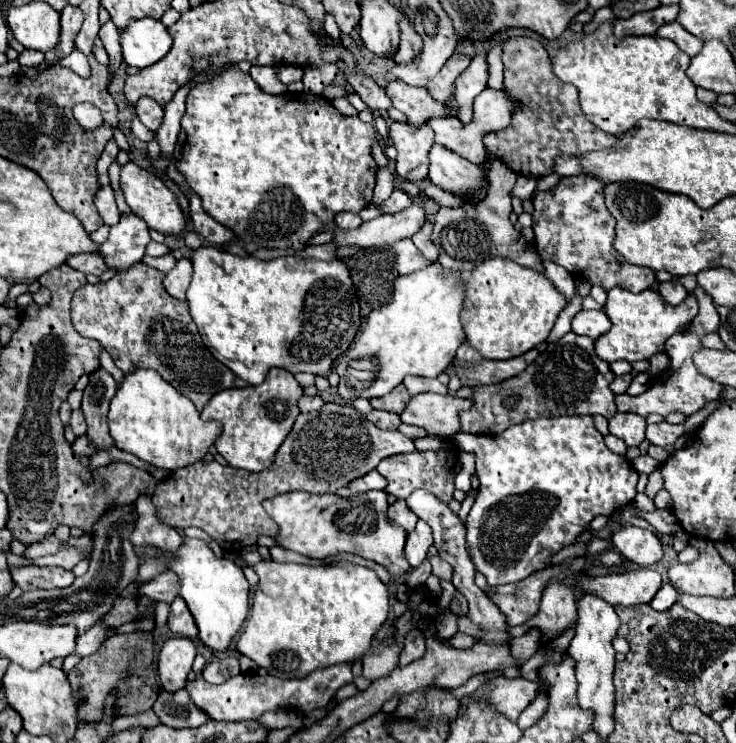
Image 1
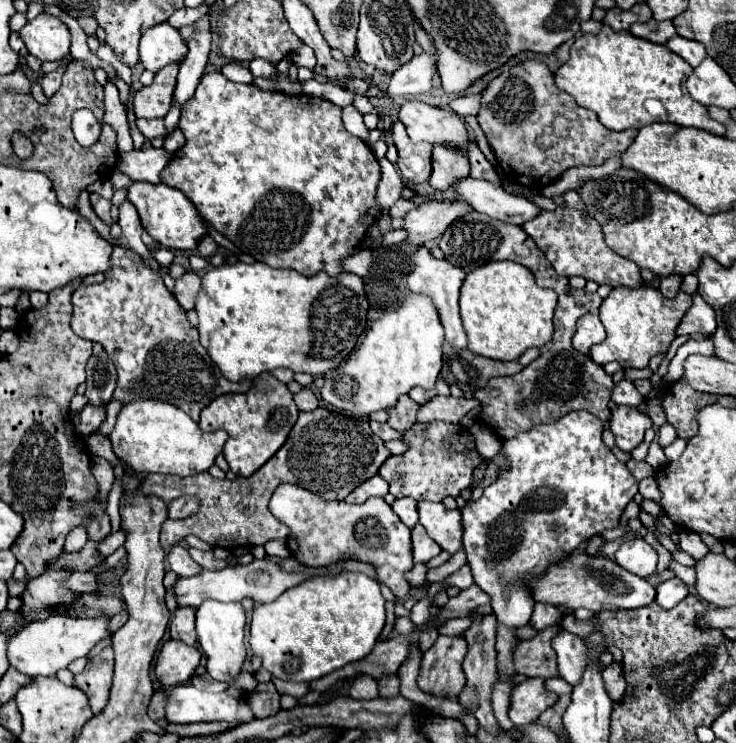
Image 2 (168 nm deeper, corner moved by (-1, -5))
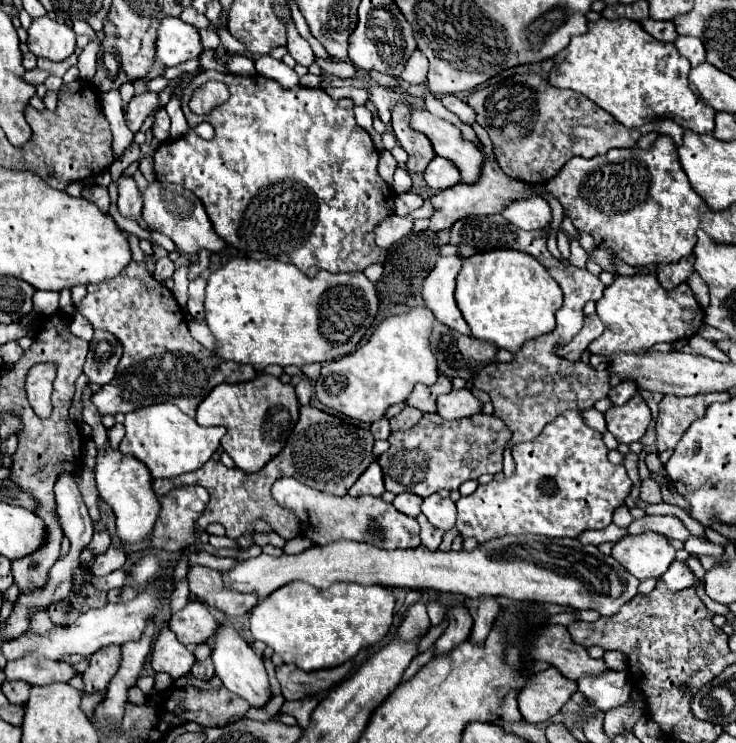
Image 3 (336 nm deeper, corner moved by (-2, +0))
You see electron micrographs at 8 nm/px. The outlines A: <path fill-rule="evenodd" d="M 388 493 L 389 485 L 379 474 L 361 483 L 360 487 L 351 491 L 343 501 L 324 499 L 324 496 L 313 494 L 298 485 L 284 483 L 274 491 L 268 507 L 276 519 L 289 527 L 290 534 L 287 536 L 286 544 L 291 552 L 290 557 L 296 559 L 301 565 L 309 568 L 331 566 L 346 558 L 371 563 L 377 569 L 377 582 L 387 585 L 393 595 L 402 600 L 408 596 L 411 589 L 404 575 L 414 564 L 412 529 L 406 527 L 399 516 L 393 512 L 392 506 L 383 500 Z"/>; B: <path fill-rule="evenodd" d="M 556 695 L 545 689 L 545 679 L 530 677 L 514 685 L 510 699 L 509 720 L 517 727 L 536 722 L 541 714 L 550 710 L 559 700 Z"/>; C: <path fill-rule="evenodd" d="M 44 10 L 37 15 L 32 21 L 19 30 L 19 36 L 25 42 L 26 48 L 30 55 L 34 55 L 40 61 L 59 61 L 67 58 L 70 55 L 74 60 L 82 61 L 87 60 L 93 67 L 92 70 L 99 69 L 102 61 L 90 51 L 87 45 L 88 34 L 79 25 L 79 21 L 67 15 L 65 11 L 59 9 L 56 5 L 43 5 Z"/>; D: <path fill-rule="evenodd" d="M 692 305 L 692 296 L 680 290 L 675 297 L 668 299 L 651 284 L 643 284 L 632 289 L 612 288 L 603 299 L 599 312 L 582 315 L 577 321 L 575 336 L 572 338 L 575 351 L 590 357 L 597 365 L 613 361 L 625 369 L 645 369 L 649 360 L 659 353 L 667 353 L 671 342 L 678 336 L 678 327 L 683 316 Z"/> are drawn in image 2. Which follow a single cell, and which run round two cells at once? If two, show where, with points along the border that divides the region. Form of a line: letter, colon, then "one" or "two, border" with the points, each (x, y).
A: two, border (382, 498), (380, 496), (370, 496), (362, 503), (348, 503), (343, 500)
B: one
C: two, border (43, 12), (56, 16), (66, 25), (70, 33), (68, 45), (70, 54)
D: two, border (597, 313), (606, 336), (589, 350), (588, 355)

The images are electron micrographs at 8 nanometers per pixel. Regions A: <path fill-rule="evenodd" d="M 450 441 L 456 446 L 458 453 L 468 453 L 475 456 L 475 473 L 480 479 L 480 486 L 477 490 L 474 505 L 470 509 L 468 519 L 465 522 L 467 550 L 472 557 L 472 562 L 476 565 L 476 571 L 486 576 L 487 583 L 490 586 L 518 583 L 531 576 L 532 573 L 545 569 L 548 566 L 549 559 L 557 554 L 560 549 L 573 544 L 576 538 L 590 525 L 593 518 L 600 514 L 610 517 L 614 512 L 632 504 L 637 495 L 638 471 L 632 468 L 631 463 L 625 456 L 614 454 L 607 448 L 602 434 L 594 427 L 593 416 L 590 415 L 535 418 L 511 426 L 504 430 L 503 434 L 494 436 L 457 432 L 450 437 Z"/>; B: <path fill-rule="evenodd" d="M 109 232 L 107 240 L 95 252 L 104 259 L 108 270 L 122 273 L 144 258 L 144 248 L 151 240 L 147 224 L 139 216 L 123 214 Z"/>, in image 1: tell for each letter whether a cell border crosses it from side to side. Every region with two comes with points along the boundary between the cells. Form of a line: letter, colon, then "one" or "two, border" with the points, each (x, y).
A: one
B: one

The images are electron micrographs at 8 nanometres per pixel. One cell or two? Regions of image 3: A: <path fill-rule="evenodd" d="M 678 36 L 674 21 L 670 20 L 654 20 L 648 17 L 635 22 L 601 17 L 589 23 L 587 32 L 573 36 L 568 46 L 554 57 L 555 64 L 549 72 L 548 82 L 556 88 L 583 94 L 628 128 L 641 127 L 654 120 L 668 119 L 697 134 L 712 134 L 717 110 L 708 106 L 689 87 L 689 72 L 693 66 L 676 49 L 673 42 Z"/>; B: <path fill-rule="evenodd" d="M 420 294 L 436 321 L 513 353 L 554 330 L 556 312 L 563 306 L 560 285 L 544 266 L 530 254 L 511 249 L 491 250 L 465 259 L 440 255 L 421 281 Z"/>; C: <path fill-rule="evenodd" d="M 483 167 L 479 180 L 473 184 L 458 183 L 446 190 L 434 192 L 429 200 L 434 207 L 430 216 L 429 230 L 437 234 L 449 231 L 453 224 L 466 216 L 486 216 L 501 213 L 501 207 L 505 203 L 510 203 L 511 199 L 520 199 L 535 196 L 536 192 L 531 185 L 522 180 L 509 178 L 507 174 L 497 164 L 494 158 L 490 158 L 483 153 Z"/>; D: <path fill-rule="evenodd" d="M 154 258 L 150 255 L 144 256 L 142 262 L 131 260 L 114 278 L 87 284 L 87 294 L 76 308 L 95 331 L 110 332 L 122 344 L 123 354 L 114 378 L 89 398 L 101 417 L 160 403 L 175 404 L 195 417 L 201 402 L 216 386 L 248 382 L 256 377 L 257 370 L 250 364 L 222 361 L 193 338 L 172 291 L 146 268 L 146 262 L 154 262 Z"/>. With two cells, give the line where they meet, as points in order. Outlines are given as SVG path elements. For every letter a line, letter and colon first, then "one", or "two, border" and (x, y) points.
A: two, border (640, 22), (641, 26), (656, 39), (672, 42)
B: two, border (463, 259), (455, 280), (454, 299), (471, 334)
C: one
D: one

